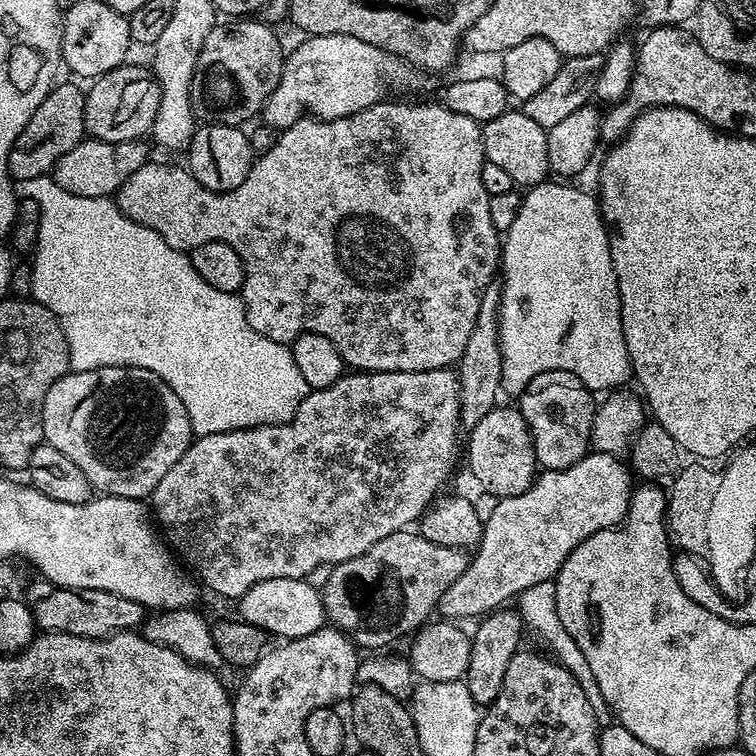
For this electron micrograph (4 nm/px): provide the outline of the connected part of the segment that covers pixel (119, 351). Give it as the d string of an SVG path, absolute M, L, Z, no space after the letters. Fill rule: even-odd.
M51 175L27 181L26 188L40 207L40 225L36 228L36 257L32 260L32 268L30 267L30 296L58 318L66 334L71 371L98 370L106 366L150 370L158 378L162 378L162 382L166 382L166 386L170 386L170 390L174 390L178 398L182 398L182 406L186 406L186 414L196 436L229 432L235 428L257 428L260 424L285 424L294 418L298 406L310 391L306 378L302 378L289 345L274 342L248 325L244 316L243 299L237 293L214 290L214 286L210 286L210 282L206 282L202 274L194 270L189 253L179 252L177 248L170 246L170 242L161 238L153 228L134 222L116 205L115 199L107 196L86 198L70 194L70 190L62 190L62 186L58 186L58 182Z

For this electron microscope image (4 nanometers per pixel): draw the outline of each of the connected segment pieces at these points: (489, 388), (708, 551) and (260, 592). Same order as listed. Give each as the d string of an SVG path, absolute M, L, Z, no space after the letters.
M493 282L482 294L482 302L478 306L478 318L474 322L474 330L470 330L470 338L466 342L466 350L462 350L458 361L458 379L460 381L460 422L465 429L471 430L490 410L497 407L496 395L501 395L500 379L502 378L502 350L500 349L500 285Z
M690 462L692 464L683 468L675 478L672 490L668 492L668 510L666 513L666 526L669 530L671 541L681 551L703 560L707 565L712 563L712 546L710 546L710 514L716 502L716 496L728 476L730 470L727 466L712 469L712 466L702 462Z
M270 578L250 586L246 594L239 597L239 619L255 628L261 628L265 634L272 632L276 638L284 640L297 640L306 634L314 634L318 629L325 627L326 617L324 603L320 597L320 588L308 584L307 579L295 580L294 578Z

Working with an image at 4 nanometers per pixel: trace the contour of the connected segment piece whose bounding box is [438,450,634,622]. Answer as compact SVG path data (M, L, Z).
M589 451L574 466L566 466L566 470L544 470L533 480L532 485L522 494L501 496L495 501L492 513L487 513L484 520L484 533L474 555L469 559L466 570L442 594L438 605L439 615L452 622L465 622L471 616L483 618L501 606L515 601L521 592L530 586L538 586L547 580L555 581L560 573L562 562L570 558L570 554L586 538L598 534L607 528L614 528L624 523L628 515L628 503L632 501L634 483L633 473L629 465L620 461L619 455L610 452Z

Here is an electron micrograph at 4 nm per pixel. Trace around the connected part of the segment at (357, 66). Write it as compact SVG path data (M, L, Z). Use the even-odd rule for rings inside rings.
M342 34L308 36L296 49L287 53L282 78L264 104L262 120L273 130L294 126L294 122L312 117L318 120L346 118L355 112L381 103L388 84L408 88L418 76L411 64L392 56L378 46Z

